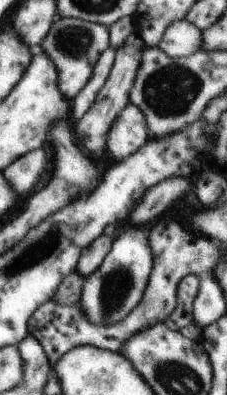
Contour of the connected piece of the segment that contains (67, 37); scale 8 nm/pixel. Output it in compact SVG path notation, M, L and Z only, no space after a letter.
M57 17L40 48L47 52L57 67L59 90L72 101L90 81L102 52L109 48L109 28L73 17Z

